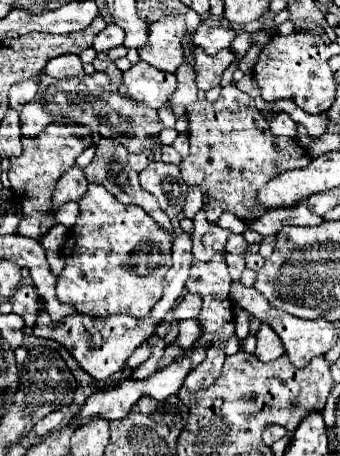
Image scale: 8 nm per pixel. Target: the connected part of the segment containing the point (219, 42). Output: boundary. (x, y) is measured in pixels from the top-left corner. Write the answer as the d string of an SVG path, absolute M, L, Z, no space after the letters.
M221 19L217 27L207 27L205 23L199 25L197 33L193 35L193 43L201 47L207 55L215 55L221 49L227 49L235 39L235 31L231 29L227 19Z

